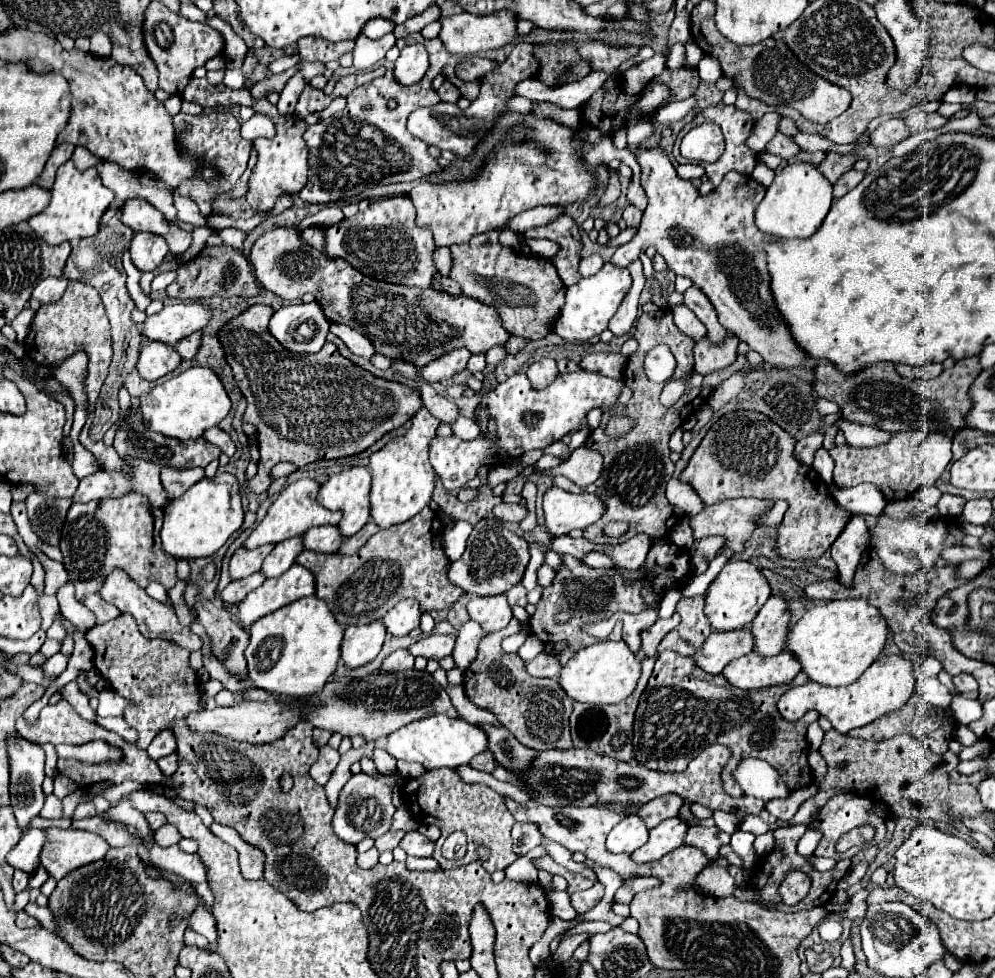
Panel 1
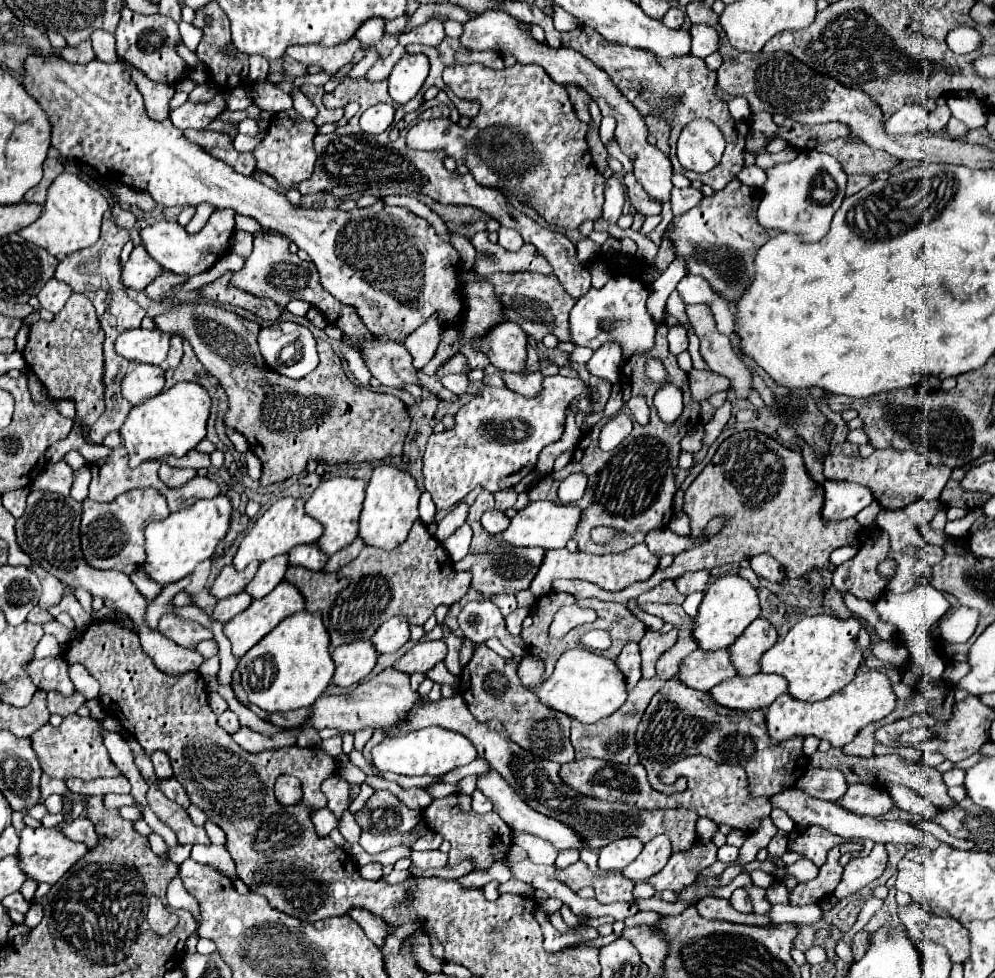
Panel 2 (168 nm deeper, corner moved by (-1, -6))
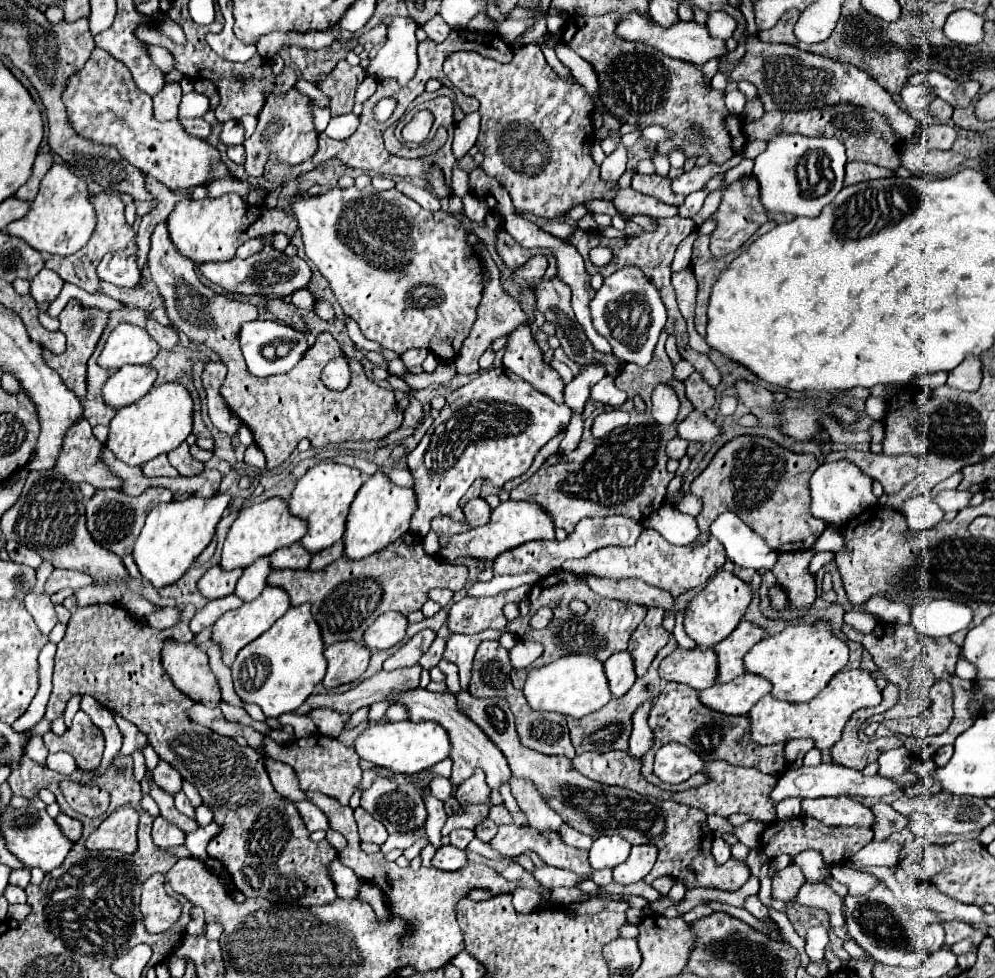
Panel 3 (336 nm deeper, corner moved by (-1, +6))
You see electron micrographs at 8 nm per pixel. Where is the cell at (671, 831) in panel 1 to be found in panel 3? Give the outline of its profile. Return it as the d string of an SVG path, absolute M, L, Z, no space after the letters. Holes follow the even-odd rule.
M653 845L633 847L629 859L613 869L613 881L619 885L631 885L641 881L653 869L655 859L657 859L657 849Z

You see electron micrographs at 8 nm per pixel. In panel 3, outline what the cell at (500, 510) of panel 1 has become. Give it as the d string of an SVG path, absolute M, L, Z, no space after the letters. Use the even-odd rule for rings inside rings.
M477 497L477 499L471 499L465 503L463 513L465 513L465 519L471 527L479 527L479 525L485 525L489 521L491 507L481 497Z

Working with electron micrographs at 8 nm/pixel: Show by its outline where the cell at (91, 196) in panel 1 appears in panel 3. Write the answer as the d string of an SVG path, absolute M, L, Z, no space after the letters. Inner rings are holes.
M53 165L47 175L41 179L41 189L31 203L29 213L23 219L17 219L7 225L7 233L27 241L39 253L53 255L73 255L83 245L87 245L95 229L95 209L89 203L87 185L83 179L73 175L65 165Z

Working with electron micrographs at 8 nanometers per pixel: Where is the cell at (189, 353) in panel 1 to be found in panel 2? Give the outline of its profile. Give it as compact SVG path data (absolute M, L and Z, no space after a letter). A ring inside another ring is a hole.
M171 337L171 349L169 349L169 355L167 355L167 367L175 369L179 363L181 363L181 357L183 357L183 337Z

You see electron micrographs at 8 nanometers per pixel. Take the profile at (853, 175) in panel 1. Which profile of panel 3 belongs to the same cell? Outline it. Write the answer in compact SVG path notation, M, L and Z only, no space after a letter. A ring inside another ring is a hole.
M847 163L845 185L855 185L861 181L883 179L883 177L895 177L895 171L879 167L879 165L871 165L871 163Z

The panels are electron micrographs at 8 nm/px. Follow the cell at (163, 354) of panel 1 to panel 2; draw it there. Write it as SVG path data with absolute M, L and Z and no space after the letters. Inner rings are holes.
M135 365L123 379L123 397L133 405L143 403L145 399L161 393L165 385L165 369L159 365Z

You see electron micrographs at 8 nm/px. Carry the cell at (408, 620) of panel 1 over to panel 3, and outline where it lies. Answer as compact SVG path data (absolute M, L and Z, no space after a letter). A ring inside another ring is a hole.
M395 611L379 615L363 635L363 645L371 651L385 651L395 647L407 629L407 619Z

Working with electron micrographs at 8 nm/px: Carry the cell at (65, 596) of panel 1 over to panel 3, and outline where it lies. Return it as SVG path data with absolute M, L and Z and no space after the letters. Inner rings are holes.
M7 541L7 543L5 543L5 549L7 549L11 561L15 561L15 563L23 563L23 565L29 565L29 567L33 567L33 569L37 569L37 565L41 565L41 557L39 557L33 549L25 547L23 543Z

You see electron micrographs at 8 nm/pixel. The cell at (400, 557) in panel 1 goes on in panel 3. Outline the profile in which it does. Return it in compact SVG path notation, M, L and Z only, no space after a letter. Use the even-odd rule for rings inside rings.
M405 533L395 543L387 545L383 551L363 557L359 561L347 561L341 557L333 561L323 571L271 571L267 585L281 587L287 591L291 607L301 603L311 603L311 613L319 623L325 647L335 641L361 641L365 629L385 611L397 611L409 615L421 609L427 601L427 593L433 587L445 587L451 591L461 591L467 583L467 567L443 563L439 557L431 557L423 551L423 539Z

